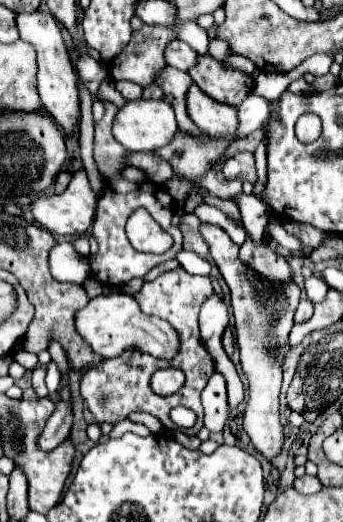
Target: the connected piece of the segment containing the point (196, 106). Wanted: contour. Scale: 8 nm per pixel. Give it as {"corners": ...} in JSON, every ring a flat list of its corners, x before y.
{"corners":[[191,83,187,91,187,115,203,131,211,135,233,135,237,129,237,111,231,105,219,105,211,97,203,97,203,91]]}

